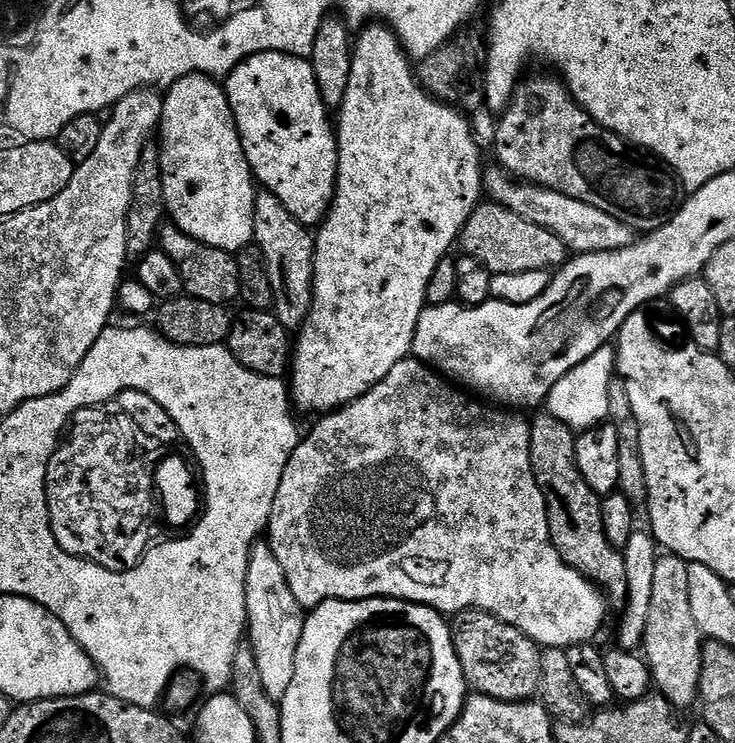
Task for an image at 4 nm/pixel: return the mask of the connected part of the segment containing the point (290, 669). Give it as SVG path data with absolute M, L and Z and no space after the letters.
M258 542L250 550L246 566L246 614L246 640L258 662L258 675L262 677L262 686L266 686L266 694L270 694L272 700L279 702L283 700L286 690L290 690L290 682L294 678L294 658L298 642L302 638L306 609L298 602L298 598L294 598L294 590L290 590L286 582L286 573L278 562L278 554L274 554L271 544L267 542Z

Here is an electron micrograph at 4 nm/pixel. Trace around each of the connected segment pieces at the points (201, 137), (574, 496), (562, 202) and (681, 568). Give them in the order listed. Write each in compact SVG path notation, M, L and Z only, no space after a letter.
M187 76L174 82L163 93L163 98L158 143L162 162L164 206L171 223L206 246L214 246L233 254L243 252L254 240L254 202L258 185L242 150L225 85L211 76Z
M546 410L541 411L541 416L531 417L530 458L536 480L546 498L550 538L560 557L571 568L591 580L609 601L623 602L628 599L624 554L606 536L606 526L602 526L601 497L586 486L586 478L582 478L582 470L578 470L576 438L574 429Z
M499 166L484 168L484 192L491 203L506 206L506 210L522 214L522 218L550 230L550 234L558 234L569 253L594 254L606 250L622 250L634 242L634 230L618 222L618 218L606 214L606 210L598 210L598 206L590 206L578 198L570 198L549 188L514 180Z
M664 554L654 566L654 595L650 598L650 618L646 620L646 634L642 656L651 668L652 681L659 693L668 699L676 710L697 703L700 694L702 654L706 638L694 622L690 610L690 574L688 561L681 556Z

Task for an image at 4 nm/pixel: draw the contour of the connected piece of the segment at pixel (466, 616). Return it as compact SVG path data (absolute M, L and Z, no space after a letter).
M476 609L455 613L451 619L450 627L464 680L467 681L468 687L473 693L508 703L527 701L530 697L533 697L530 695L535 690L537 693L538 685L543 681L543 651L539 645L535 644L517 627L502 622L501 619L490 615L488 612L480 612Z

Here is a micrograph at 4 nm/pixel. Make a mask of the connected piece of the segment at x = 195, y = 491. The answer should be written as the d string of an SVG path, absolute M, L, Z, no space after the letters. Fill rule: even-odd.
M130 392L125 400L117 398L104 404L104 412L120 412L120 416L100 416L94 407L83 408L72 417L70 431L52 455L48 467L48 509L54 538L62 550L81 560L91 560L93 564L100 564L112 572L127 572L136 567L144 553L152 548L165 544L167 540L181 540L189 536L198 522L202 522L208 491L202 466L194 462L180 429L172 423L166 410L158 406L158 402L141 393ZM100 420L108 424L108 432L116 432L116 436L104 436L104 444L100 444L100 464L108 464L108 460L112 460L116 476L128 476L128 472L120 472L120 460L128 460L128 448L132 448L132 464L144 464L144 468L152 472L152 480L148 480L148 484L96 484L96 436L100 436L100 432L96 432L96 424L100 424Z

